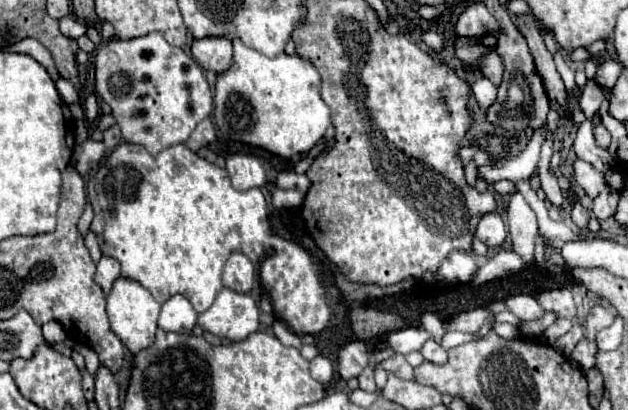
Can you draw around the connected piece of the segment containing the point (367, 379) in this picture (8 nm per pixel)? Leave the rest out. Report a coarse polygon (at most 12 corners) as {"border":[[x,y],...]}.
{"border":[[373,364],[363,370],[359,376],[359,388],[367,392],[377,390],[375,380],[373,380]]}

